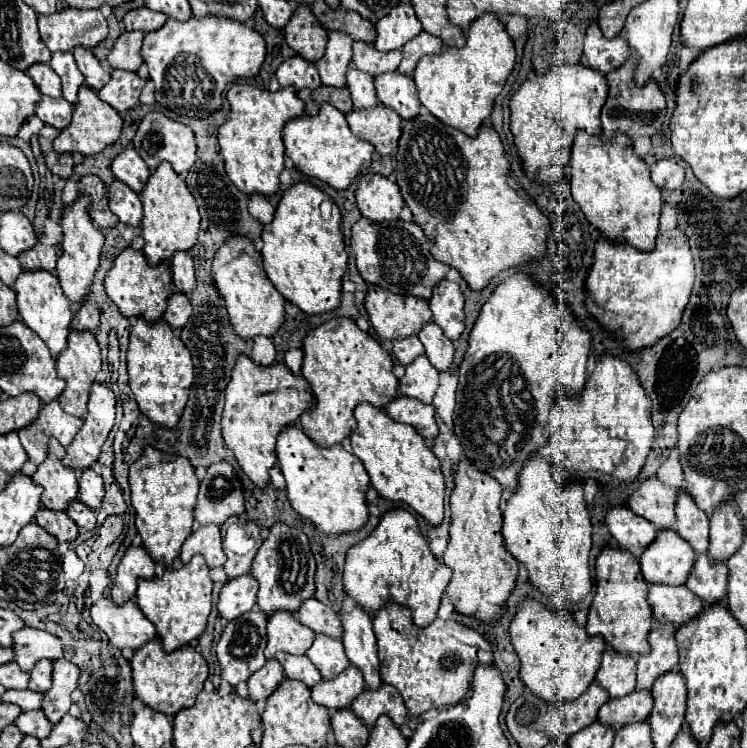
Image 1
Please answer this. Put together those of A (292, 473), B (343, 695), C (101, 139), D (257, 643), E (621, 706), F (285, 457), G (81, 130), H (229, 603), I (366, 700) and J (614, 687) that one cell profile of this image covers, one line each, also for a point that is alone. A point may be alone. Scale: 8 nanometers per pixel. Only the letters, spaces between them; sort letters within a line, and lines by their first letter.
A F
B
C G
D
E
H
I
J

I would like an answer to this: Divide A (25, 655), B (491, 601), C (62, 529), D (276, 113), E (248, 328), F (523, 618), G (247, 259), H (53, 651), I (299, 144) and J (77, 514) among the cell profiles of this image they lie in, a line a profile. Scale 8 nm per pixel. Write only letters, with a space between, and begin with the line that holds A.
A H
B
C
D
E G
F
I
J

